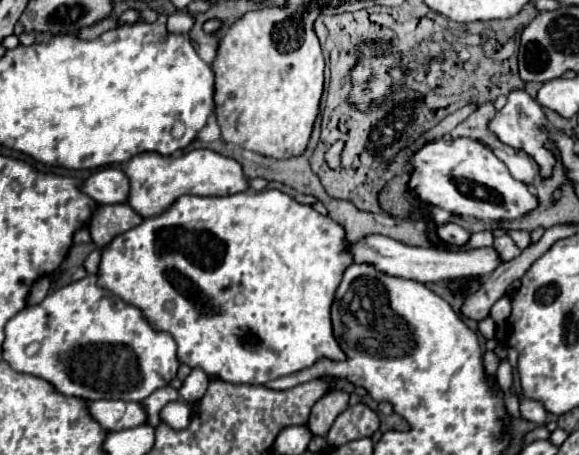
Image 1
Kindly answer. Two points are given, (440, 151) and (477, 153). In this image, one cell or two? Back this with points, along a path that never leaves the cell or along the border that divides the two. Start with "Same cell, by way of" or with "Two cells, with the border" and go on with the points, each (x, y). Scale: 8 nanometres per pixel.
Same cell, by way of (471, 145)

